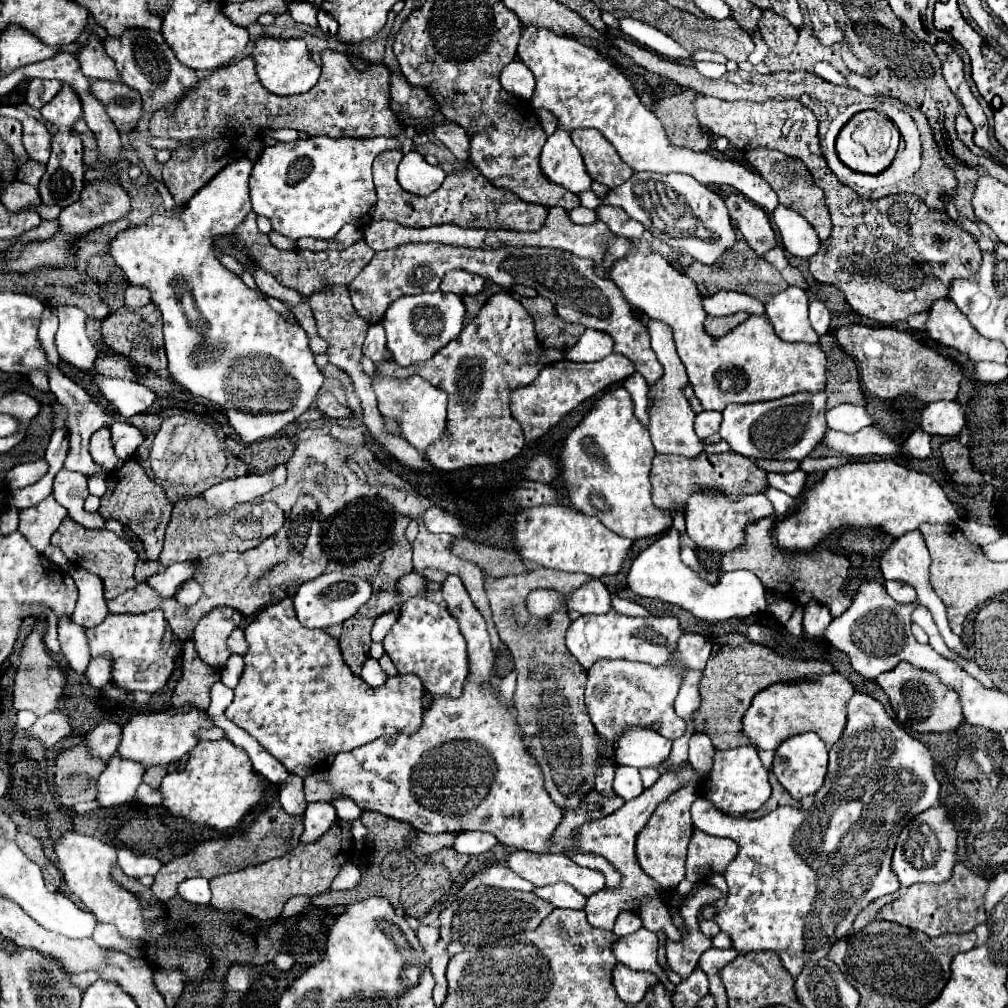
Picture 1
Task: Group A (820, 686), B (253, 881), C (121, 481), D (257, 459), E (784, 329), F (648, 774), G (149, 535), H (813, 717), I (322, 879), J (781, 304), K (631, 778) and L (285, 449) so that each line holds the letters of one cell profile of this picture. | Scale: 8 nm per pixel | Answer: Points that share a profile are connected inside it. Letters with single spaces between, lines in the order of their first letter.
A H
B I
C G
D L
E J
F
K

